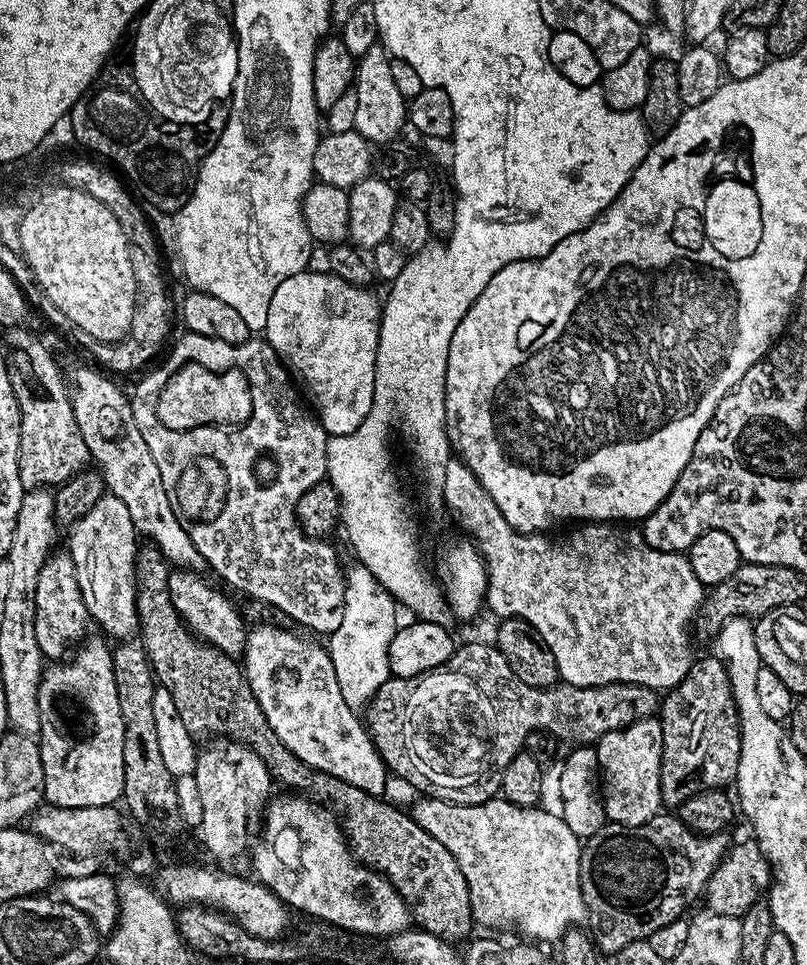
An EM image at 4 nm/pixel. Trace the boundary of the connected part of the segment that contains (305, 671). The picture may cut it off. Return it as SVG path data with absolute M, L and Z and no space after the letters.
M260 624L256 629L252 628L247 633L247 648L242 655L242 671L250 690L254 694L254 698L258 698L258 706L262 706L262 714L266 714L266 722L270 722L270 730L274 730L274 734L278 734L278 738L282 738L282 746L286 746L286 750L290 750L302 762L306 762L310 767L315 768L317 772L325 772L334 778L338 778L344 784L358 786L361 792L368 795L383 795L386 788L386 780L390 778L384 760L381 758L380 753L372 742L372 738L368 735L365 723L357 716L357 711L352 709L338 688L338 678L334 674L334 666L332 660L328 657L327 647L315 644L312 640L307 640L304 636L299 636L296 632L287 632L284 628L275 628L272 624Z

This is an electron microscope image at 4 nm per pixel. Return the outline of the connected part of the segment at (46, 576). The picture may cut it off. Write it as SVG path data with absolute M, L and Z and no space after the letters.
M64 550L51 553L39 571L36 589L34 629L43 657L52 662L63 659L67 655L66 646L73 647L85 639L90 621L81 587L78 586L76 563L73 562L71 553Z

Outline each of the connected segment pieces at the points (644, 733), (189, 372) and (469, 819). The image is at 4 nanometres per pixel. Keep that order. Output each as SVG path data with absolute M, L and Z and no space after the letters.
M656 716L635 720L630 726L610 730L595 741L604 815L611 823L642 826L662 812L662 726Z
M188 363L171 376L165 384L157 402L157 417L164 426L175 432L188 432L190 429L203 427L240 427L253 414L252 392L246 375L236 366L228 370L217 370L204 367L198 363Z
M431 798L421 801L410 815L454 854L468 883L477 925L513 928L532 942L556 942L568 928L585 919L580 889L582 840L566 826L563 816L547 812L544 806L519 808L503 798L481 804Z

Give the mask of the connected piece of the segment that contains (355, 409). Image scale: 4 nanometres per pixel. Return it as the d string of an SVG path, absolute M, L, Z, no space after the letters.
M305 270L294 274L286 278L286 282L278 286L278 290L274 290L274 298L270 298L270 310L266 314L263 335L285 365L297 377L300 375L308 383L315 415L329 437L349 436L354 430L358 430L358 426L362 426L366 414L370 414L374 398L382 304L381 301L376 301L374 293L351 284L344 276L333 275L328 270L312 271Z

